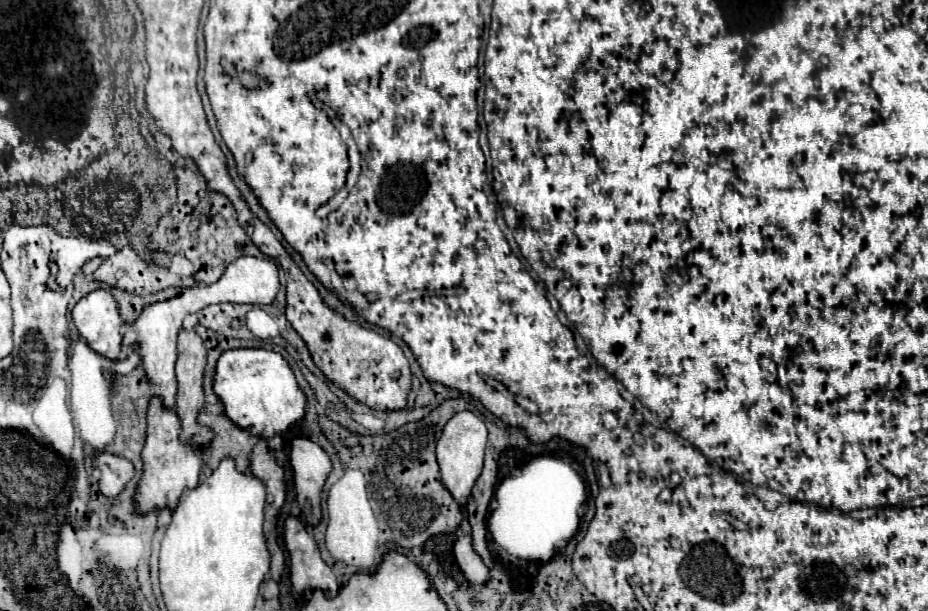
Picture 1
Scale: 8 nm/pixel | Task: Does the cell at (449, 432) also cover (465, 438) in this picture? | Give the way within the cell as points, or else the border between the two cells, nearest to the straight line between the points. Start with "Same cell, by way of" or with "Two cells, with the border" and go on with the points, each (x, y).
Same cell, by way of (457, 436)

